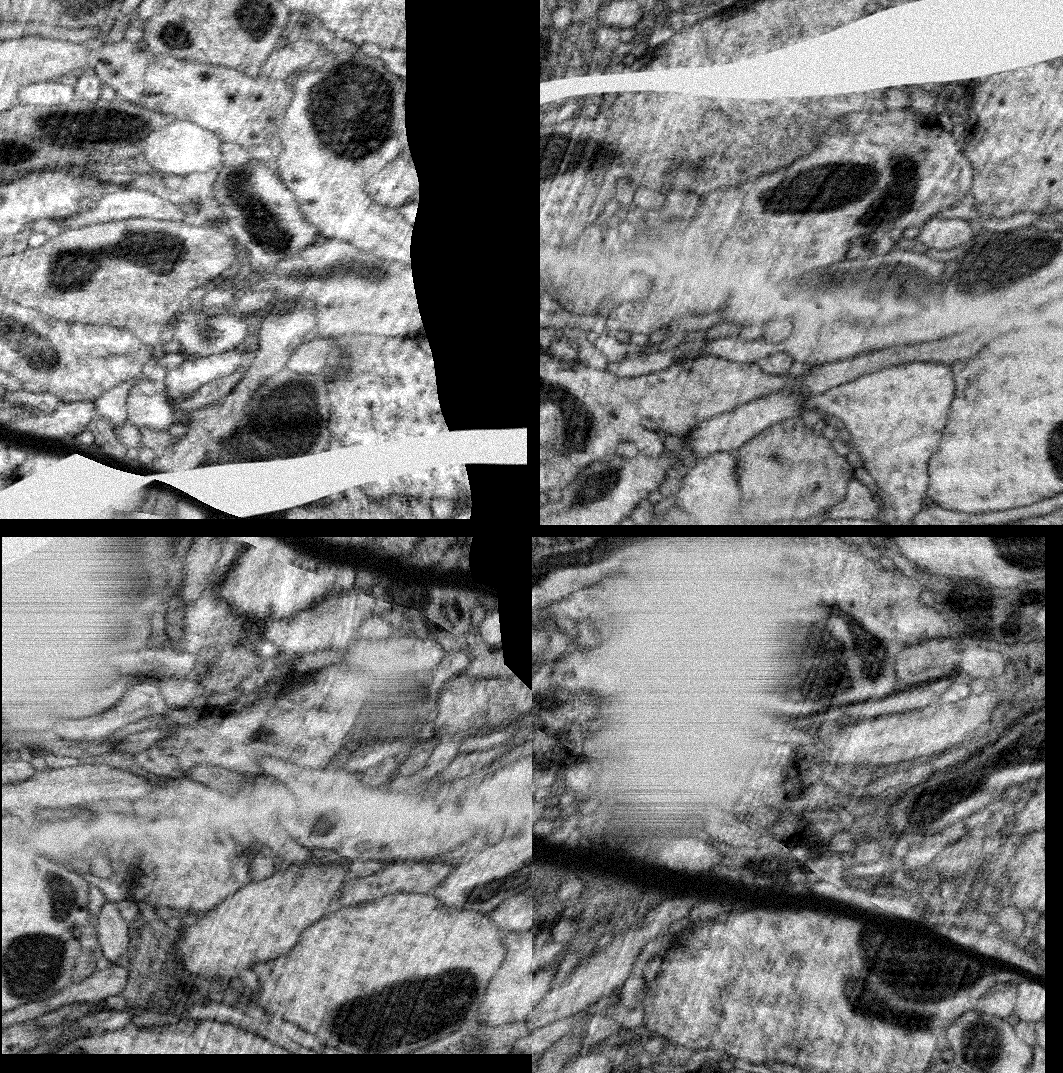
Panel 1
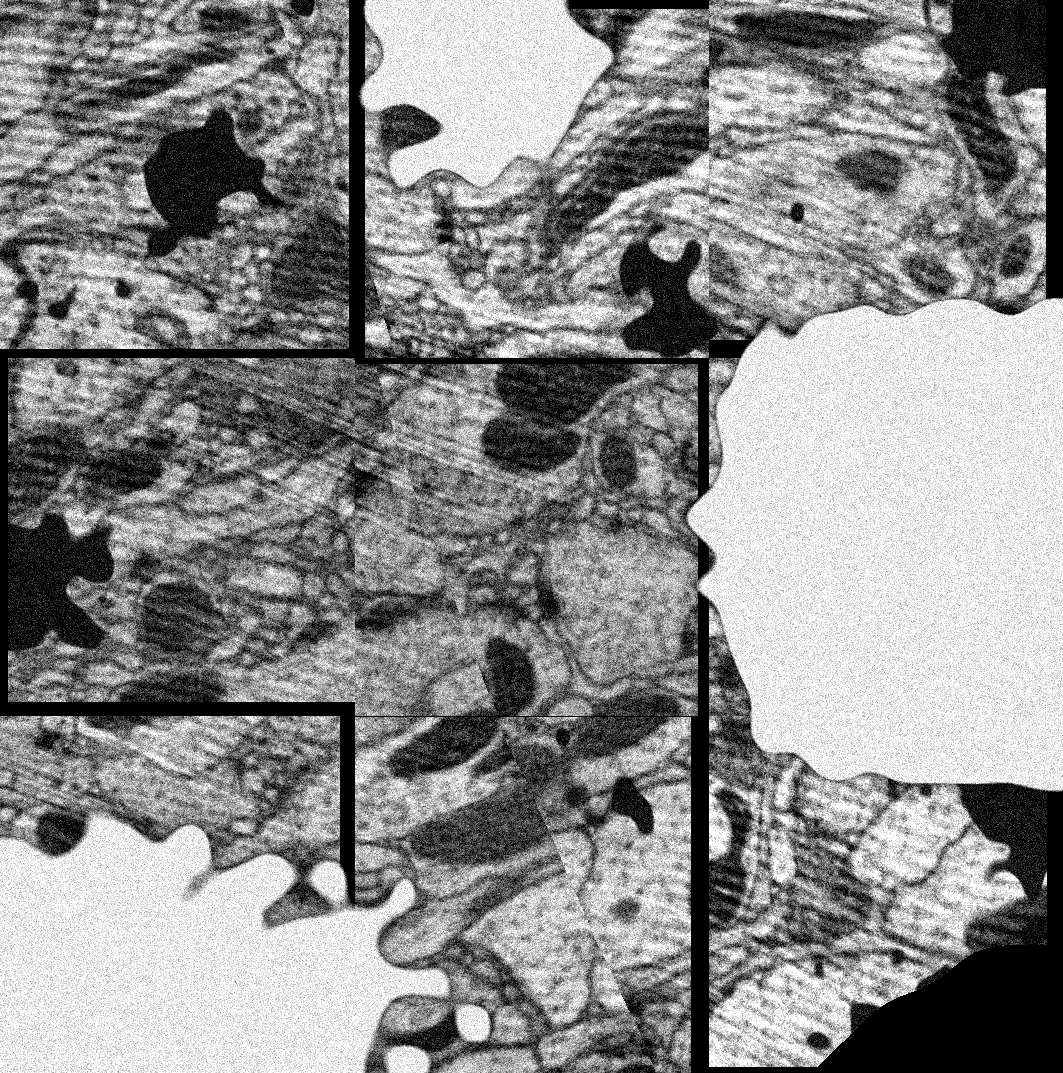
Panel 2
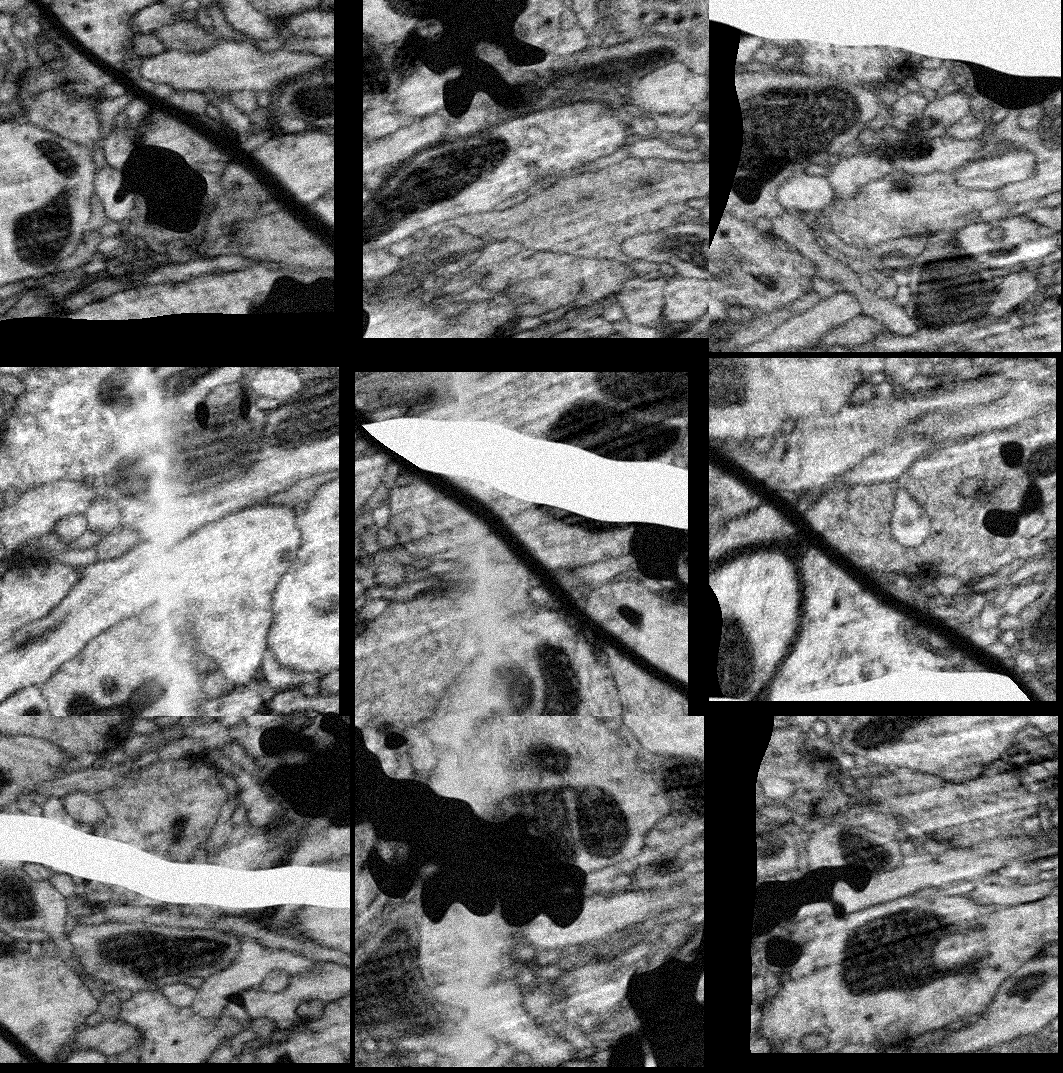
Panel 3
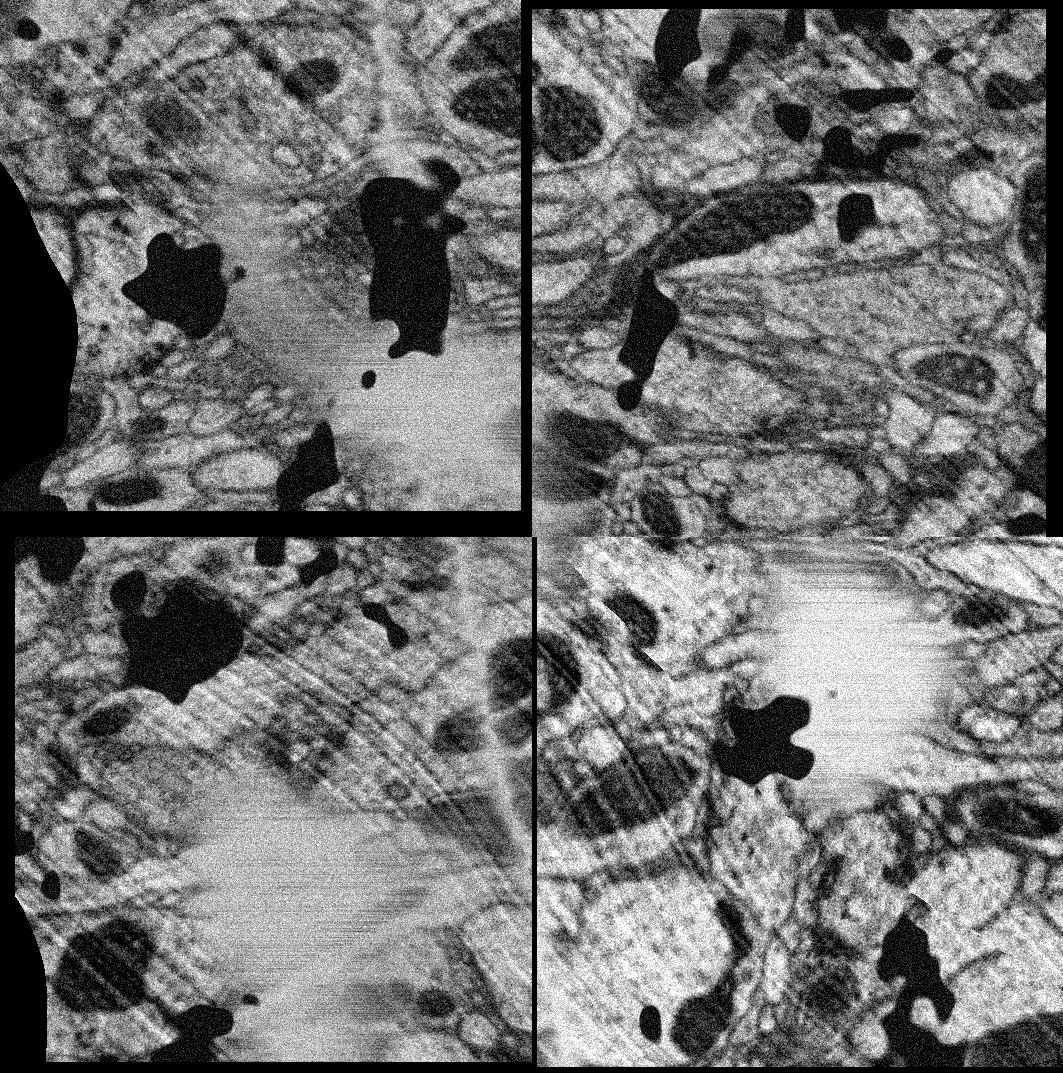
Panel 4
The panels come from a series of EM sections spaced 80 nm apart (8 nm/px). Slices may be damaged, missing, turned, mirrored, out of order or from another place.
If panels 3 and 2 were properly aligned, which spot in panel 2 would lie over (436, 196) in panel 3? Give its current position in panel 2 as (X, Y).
(650, 171)

